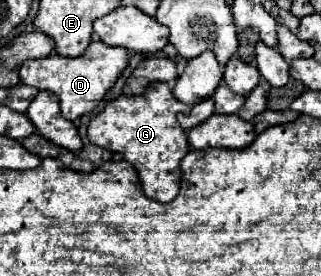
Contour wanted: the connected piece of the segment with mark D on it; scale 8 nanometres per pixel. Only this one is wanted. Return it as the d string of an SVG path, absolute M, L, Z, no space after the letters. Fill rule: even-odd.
M93 39L83 55L71 59L61 55L51 55L45 59L33 59L25 61L19 69L19 77L23 85L31 85L39 91L51 91L59 95L61 101L61 113L65 119L75 121L87 113L93 113L97 103L103 101L105 93L117 83L125 67L129 65L127 49L121 47L107 47L103 41Z

